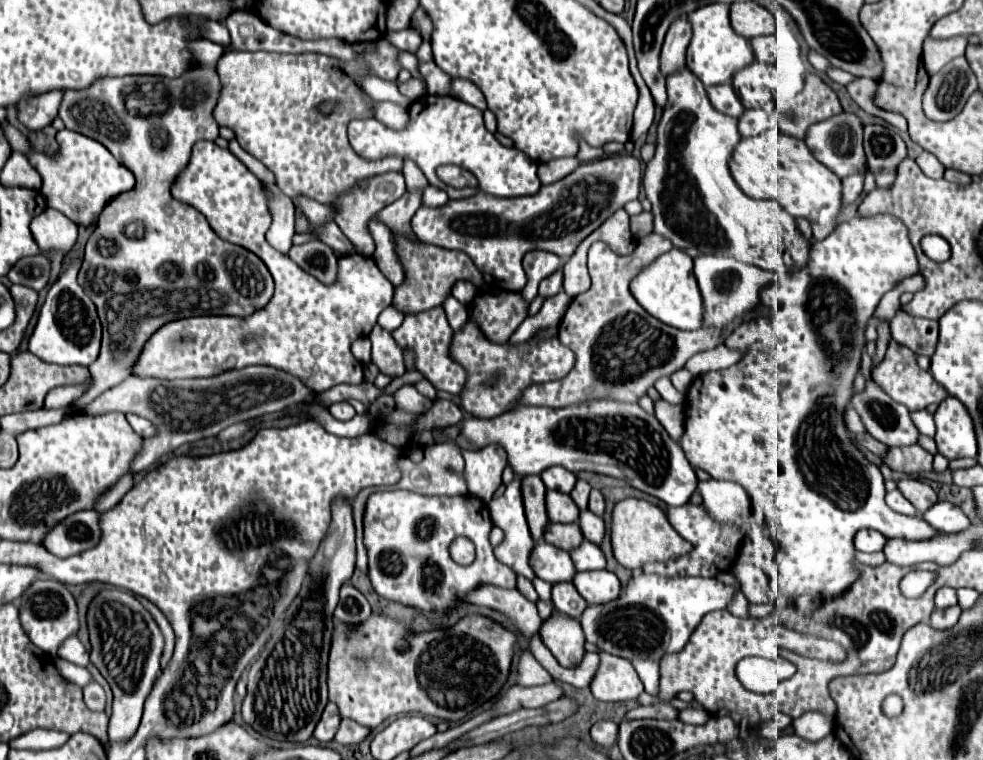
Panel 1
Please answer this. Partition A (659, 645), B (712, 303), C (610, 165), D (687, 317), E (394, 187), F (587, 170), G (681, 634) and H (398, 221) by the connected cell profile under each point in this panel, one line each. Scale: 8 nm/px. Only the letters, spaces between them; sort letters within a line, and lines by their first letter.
A G
B
C F
D
E
H

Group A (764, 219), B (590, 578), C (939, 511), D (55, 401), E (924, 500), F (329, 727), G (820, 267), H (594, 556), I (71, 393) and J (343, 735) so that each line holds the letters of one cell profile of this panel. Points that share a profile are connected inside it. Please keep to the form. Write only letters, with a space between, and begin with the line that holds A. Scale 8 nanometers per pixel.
A
B
C
D I
E
F
G
H
J

